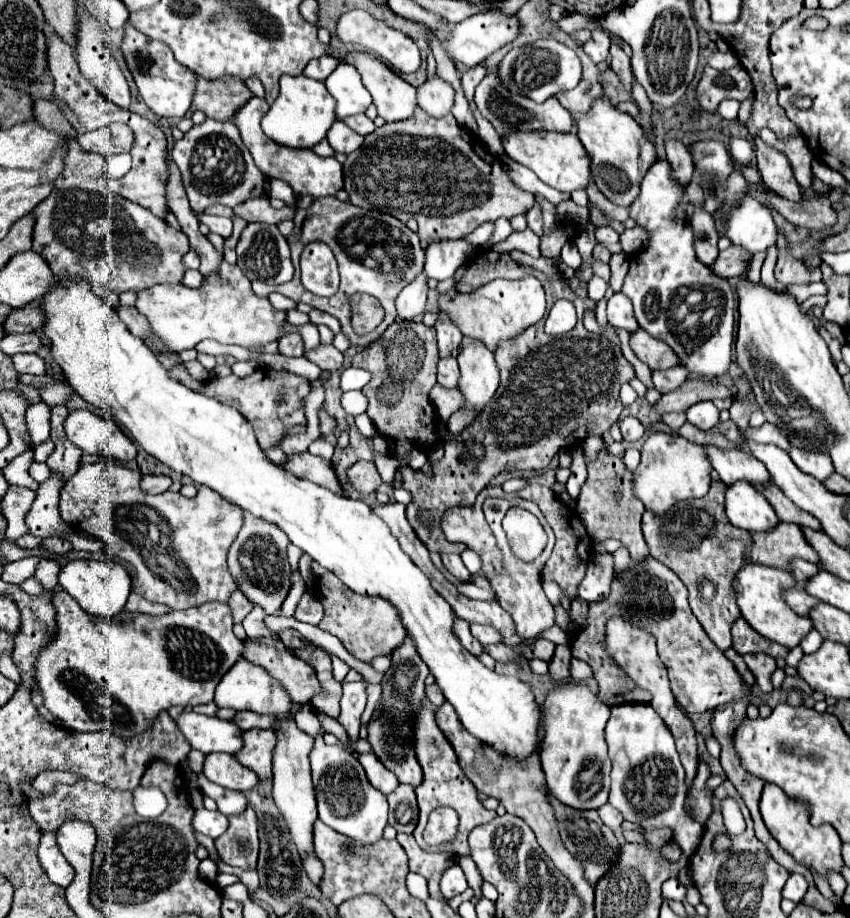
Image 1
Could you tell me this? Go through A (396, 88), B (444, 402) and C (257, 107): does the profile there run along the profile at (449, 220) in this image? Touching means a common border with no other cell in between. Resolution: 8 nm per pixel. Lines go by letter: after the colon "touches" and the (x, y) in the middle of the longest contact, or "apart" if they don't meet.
A: touches (403, 118)
B: apart
C: touches (343, 175)

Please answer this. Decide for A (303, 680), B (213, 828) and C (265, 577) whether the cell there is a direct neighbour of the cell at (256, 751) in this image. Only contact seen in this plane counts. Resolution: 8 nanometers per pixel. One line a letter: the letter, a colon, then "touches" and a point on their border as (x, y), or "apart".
A: apart
B: apart
C: apart

